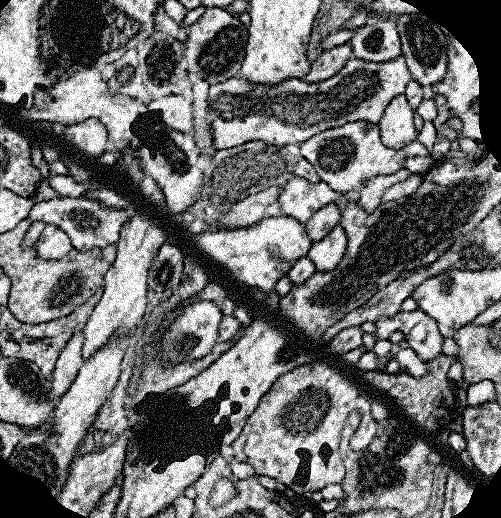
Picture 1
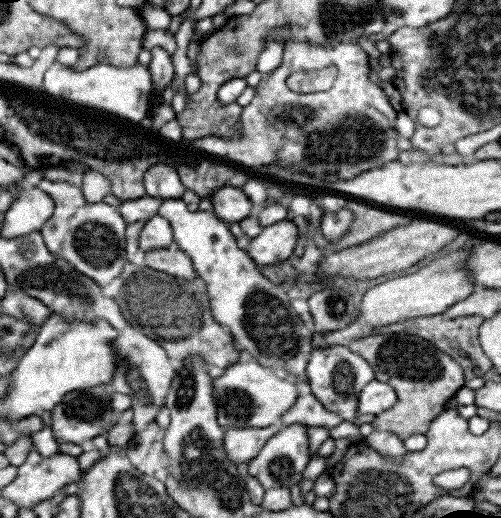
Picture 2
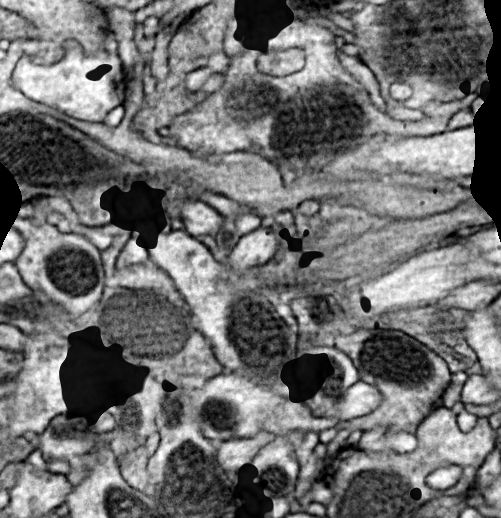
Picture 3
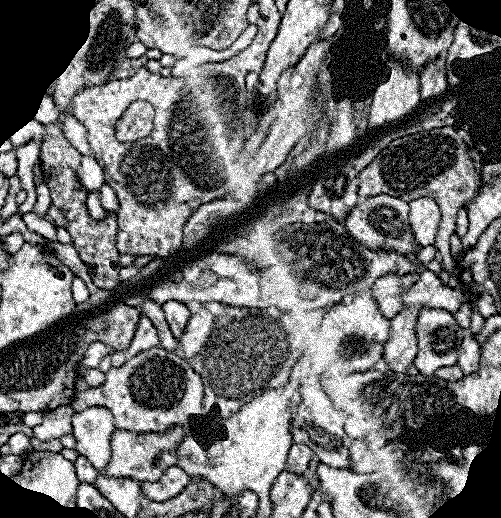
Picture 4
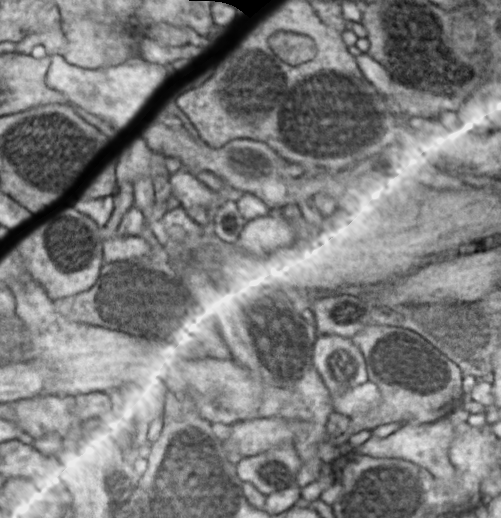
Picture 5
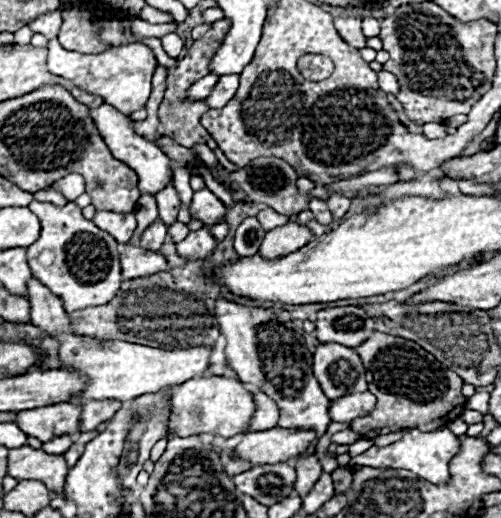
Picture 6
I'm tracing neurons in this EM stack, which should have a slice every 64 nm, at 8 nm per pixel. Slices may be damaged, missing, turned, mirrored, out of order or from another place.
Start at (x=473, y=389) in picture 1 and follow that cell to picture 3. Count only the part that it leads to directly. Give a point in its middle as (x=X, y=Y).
(x=122, y=25)

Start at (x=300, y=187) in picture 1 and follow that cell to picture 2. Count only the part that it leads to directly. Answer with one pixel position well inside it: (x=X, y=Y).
(x=158, y=233)

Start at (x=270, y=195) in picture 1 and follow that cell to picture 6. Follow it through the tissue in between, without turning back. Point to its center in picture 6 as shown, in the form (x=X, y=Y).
(x=137, y=263)

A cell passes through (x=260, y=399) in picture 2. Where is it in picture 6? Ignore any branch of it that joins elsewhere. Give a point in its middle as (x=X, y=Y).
(x=219, y=406)

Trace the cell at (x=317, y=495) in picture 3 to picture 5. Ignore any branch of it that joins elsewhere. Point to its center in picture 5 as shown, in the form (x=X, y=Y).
(x=335, y=494)

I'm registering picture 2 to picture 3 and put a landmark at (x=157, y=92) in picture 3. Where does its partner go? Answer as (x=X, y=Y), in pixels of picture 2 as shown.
(x=185, y=103)

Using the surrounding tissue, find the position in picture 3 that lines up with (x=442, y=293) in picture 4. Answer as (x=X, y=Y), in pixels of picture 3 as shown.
(x=308, y=454)

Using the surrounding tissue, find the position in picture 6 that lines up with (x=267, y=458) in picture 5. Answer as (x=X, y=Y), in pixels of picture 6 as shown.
(x=268, y=469)

